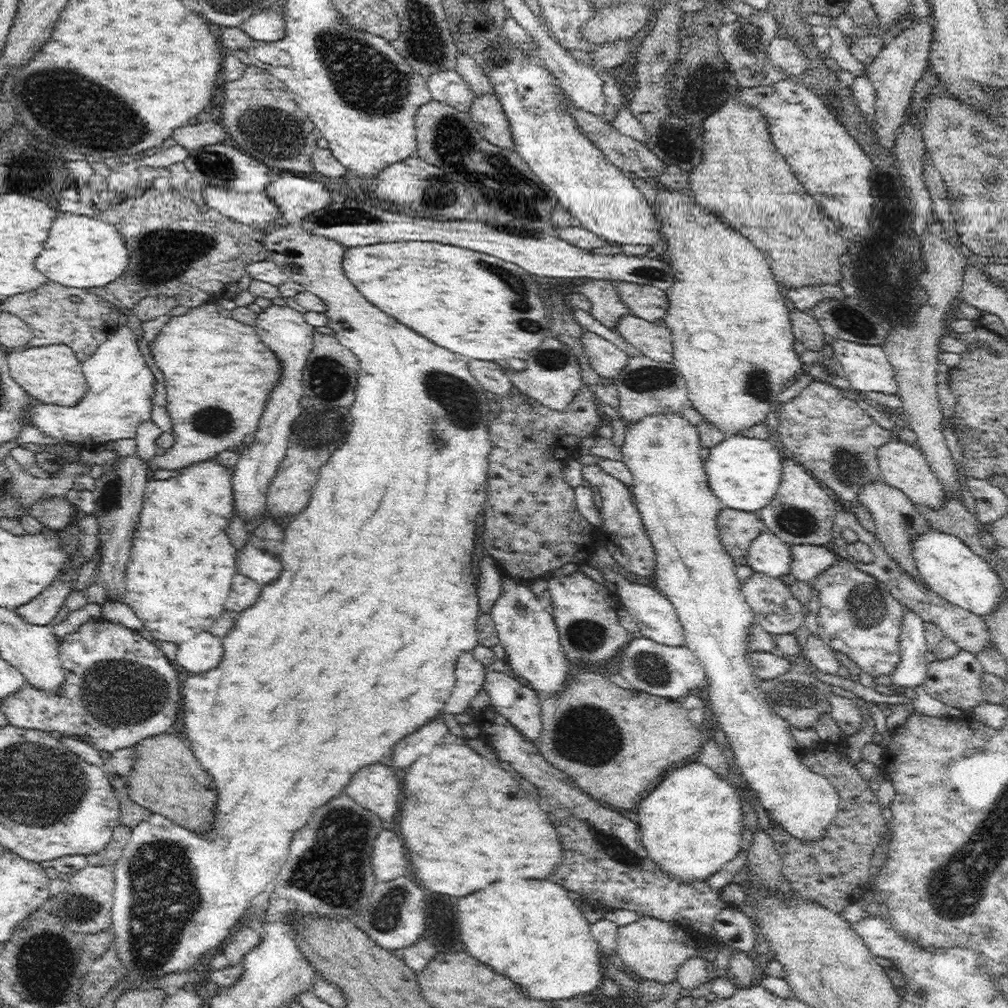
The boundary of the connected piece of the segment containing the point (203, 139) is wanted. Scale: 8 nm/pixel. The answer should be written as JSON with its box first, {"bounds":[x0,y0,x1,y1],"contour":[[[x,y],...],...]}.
{"bounds":[172,122,227,152],"contour":[[[200,122],[200,124],[185,125],[175,129],[172,138],[176,142],[172,144],[180,144],[182,148],[186,148],[187,152],[197,150],[202,146],[210,144],[223,143],[227,133],[218,122]]]}

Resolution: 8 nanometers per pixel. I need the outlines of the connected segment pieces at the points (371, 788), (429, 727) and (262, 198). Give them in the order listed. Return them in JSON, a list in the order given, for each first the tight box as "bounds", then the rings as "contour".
[{"bounds":[348,764,400,822],"contour":[[[386,764],[362,768],[352,778],[348,792],[352,792],[352,798],[356,802],[372,808],[384,822],[392,822],[400,800],[400,782],[394,768]]]},{"bounds":[394,714,451,768],"contour":[[[442,714],[434,716],[434,720],[430,720],[428,724],[424,724],[420,730],[412,732],[412,736],[404,738],[394,752],[394,762],[396,766],[408,768],[414,760],[418,760],[418,756],[428,754],[434,746],[438,746],[446,734],[451,734],[451,730],[446,725],[446,720]]]},{"bounds":[202,184,278,228],"contour":[[[206,184],[202,188],[202,194],[204,194],[204,204],[244,224],[272,228],[274,218],[278,216],[274,203],[270,203],[266,194],[240,194],[232,188],[220,190],[212,184]]]}]

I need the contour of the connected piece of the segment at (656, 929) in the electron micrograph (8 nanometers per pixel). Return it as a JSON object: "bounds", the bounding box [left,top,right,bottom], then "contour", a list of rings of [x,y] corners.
{"bounds":[617,917,692,982],"contour":[[[638,917],[638,920],[617,930],[617,953],[621,960],[643,979],[672,982],[677,980],[678,966],[692,958],[684,956],[684,946],[674,938],[673,924],[657,918]]]}

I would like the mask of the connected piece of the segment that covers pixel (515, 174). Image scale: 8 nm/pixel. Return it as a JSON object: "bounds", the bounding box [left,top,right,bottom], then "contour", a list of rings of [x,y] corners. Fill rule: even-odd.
{"bounds":[303,100,677,291],"contour":[[[432,100],[423,104],[419,111],[415,116],[415,132],[418,140],[418,155],[426,161],[426,163],[433,164],[434,166],[439,166],[440,168],[449,172],[449,174],[453,174],[456,178],[456,181],[460,181],[463,183],[470,192],[472,197],[476,198],[478,202],[480,200],[488,200],[490,204],[494,204],[496,208],[520,208],[520,210],[496,210],[496,222],[502,226],[500,230],[498,228],[492,228],[492,226],[488,226],[488,224],[484,224],[482,220],[468,220],[468,218],[473,218],[473,216],[469,216],[466,218],[458,218],[454,220],[440,220],[434,217],[428,218],[420,218],[418,216],[409,216],[406,214],[394,214],[394,212],[390,212],[390,210],[384,210],[384,208],[378,208],[378,206],[372,206],[372,202],[370,202],[370,198],[368,196],[364,196],[364,194],[356,194],[356,192],[348,192],[348,198],[345,198],[343,202],[333,202],[330,201],[328,206],[325,206],[322,210],[313,212],[309,214],[305,219],[303,219],[303,224],[306,224],[308,228],[311,228],[314,232],[323,234],[324,236],[331,237],[332,240],[338,240],[347,248],[356,247],[356,246],[364,246],[364,244],[376,244],[376,242],[398,242],[398,240],[420,240],[420,242],[438,242],[438,244],[450,244],[450,246],[460,246],[460,248],[468,248],[468,250],[476,250],[476,252],[484,252],[484,254],[488,254],[491,256],[496,256],[497,258],[502,258],[502,260],[506,260],[507,262],[516,264],[524,270],[527,270],[530,274],[536,274],[536,276],[550,276],[550,278],[591,278],[593,281],[608,281],[608,282],[616,282],[616,283],[632,283],[638,285],[648,285],[656,288],[660,288],[660,290],[667,291],[676,284],[677,278],[675,275],[675,266],[672,265],[672,262],[668,260],[667,256],[659,257],[653,254],[647,254],[646,256],[634,256],[634,254],[614,254],[614,256],[602,256],[602,254],[594,254],[594,252],[590,250],[582,249],[578,246],[574,246],[569,242],[566,242],[563,238],[560,238],[557,227],[552,222],[552,212],[554,212],[554,208],[556,208],[556,204],[558,204],[559,200],[556,197],[556,193],[554,193],[542,180],[538,179],[538,176],[534,174],[534,171],[526,163],[521,157],[517,154],[515,149],[500,147],[489,140],[484,139],[482,135],[477,132],[477,129],[474,127],[473,122],[471,121],[471,117],[468,112],[464,112],[448,104],[446,102],[442,102],[440,100]],[[508,228],[526,228],[526,230],[534,230],[534,232],[522,232],[520,234],[520,230],[516,230],[516,232],[512,232],[512,230],[508,230]]]}

